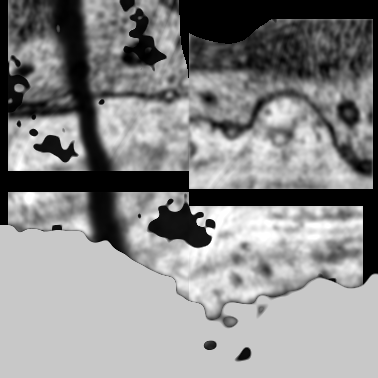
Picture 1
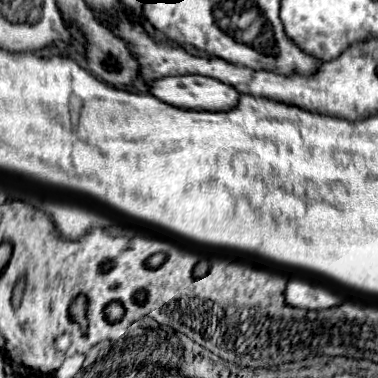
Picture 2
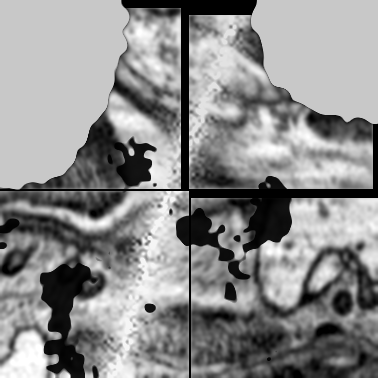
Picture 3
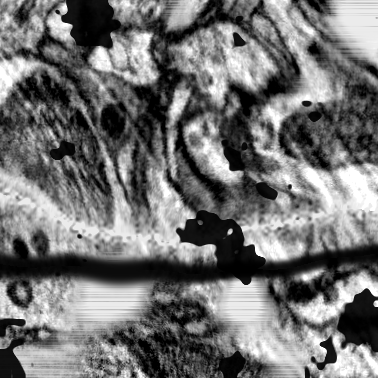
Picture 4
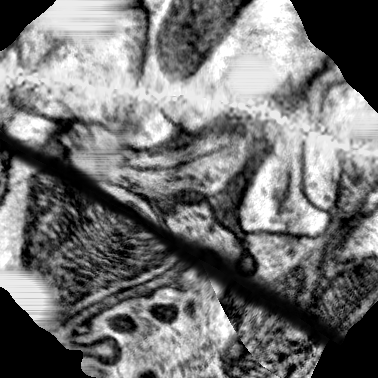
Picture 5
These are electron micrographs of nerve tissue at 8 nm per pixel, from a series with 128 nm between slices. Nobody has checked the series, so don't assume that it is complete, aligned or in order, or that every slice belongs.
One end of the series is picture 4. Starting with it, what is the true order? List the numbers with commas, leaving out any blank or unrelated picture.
4, 5, 3, 1, 2

